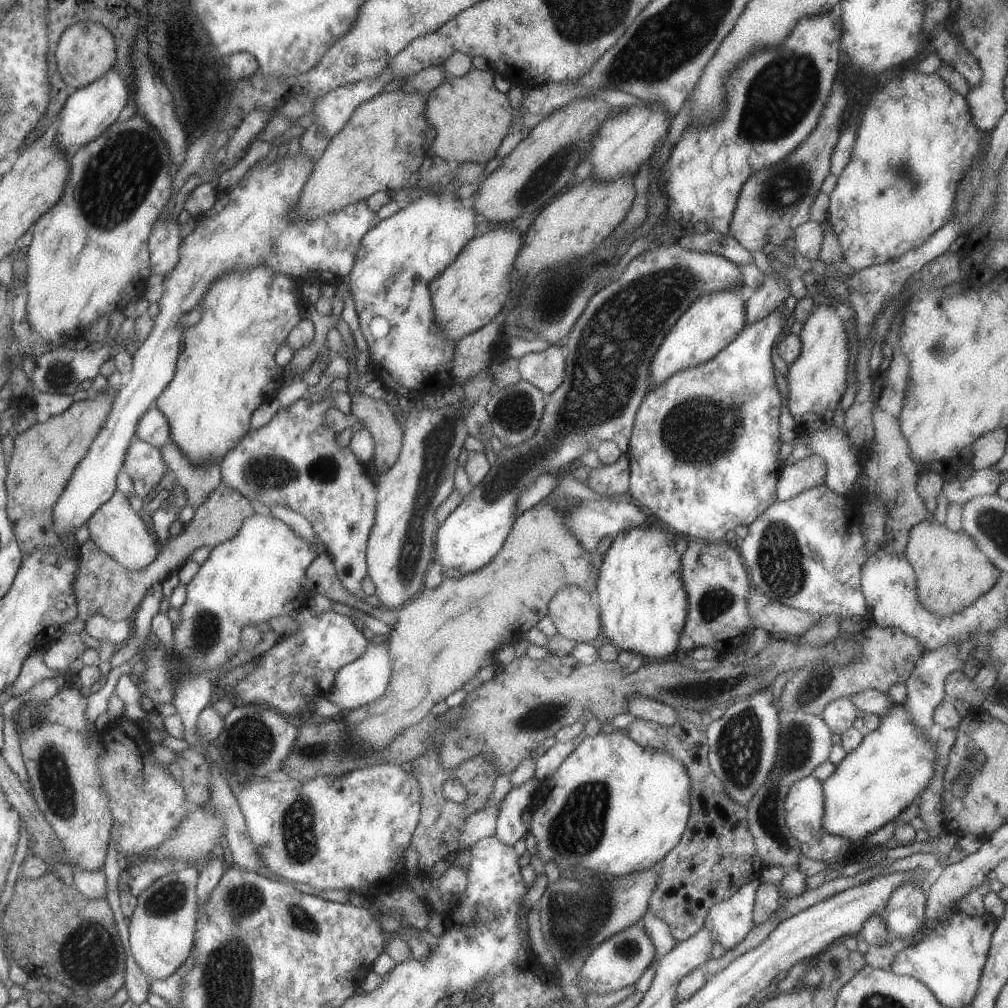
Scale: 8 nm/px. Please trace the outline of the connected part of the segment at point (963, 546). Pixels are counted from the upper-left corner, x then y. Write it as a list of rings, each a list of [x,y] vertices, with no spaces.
[[[934,519],[931,521],[921,521],[919,524],[916,524],[909,529],[908,541],[903,556],[914,570],[916,595],[920,605],[929,612],[936,614],[938,617],[948,617],[954,615],[955,613],[961,612],[961,609],[964,609],[966,606],[972,605],[977,598],[979,598],[982,594],[985,594],[985,592],[987,592],[993,586],[993,584],[996,583],[998,574],[1000,573],[998,568],[986,557],[986,554],[983,554],[979,549],[976,548],[975,543],[970,539],[969,535],[967,535],[965,532],[962,535],[960,533],[954,533],[945,525],[937,524]]]

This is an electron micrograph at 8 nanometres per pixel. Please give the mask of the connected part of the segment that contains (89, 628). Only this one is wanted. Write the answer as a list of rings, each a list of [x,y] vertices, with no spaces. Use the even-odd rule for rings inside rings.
[[[97,613],[88,616],[84,630],[91,638],[112,642],[117,647],[123,644],[123,640],[127,641],[132,631],[127,620],[112,621]]]

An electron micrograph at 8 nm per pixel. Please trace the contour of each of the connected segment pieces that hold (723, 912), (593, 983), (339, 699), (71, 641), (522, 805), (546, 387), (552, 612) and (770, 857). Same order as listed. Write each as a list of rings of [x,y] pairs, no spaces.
[[[759,880],[745,883],[729,898],[710,906],[704,926],[712,934],[715,943],[731,949],[747,936],[755,925],[752,912],[759,885]]]
[[[641,923],[629,926],[629,928],[603,941],[589,953],[578,976],[578,983],[582,993],[604,994],[615,992],[615,990],[625,988],[625,986],[631,986],[645,972],[653,958],[657,958],[656,952]]]
[[[375,638],[367,645],[364,653],[356,658],[353,662],[343,665],[336,673],[331,685],[331,688],[324,694],[324,697],[335,706],[342,709],[342,712],[350,711],[379,698],[386,689],[388,680],[390,679],[390,656],[388,654],[386,639]]]
[[[60,634],[59,638],[51,642],[42,659],[51,670],[60,670],[64,674],[64,671],[69,670],[69,664],[86,648],[79,635]]]
[[[531,776],[521,784],[511,787],[501,800],[502,805],[496,816],[494,837],[505,846],[512,847],[527,832],[521,820],[521,813],[533,802],[533,792],[538,784],[538,778]]]
[[[553,344],[543,351],[527,353],[517,362],[522,380],[548,396],[563,382],[566,351]]]
[[[578,586],[561,587],[547,605],[547,615],[556,632],[563,638],[580,642],[595,642],[601,638],[602,626],[595,598]]]
[[[779,705],[776,706],[779,711],[780,722],[780,745],[779,745],[779,760],[771,771],[771,774],[756,791],[750,803],[746,808],[746,817],[748,822],[749,832],[754,838],[754,845],[756,848],[757,856],[764,862],[765,867],[779,866],[781,874],[791,872],[798,867],[799,860],[803,858],[800,854],[799,843],[791,834],[789,827],[786,825],[784,819],[784,806],[783,801],[787,794],[788,788],[793,784],[793,781],[805,778],[811,774],[812,770],[822,762],[827,761],[830,748],[833,746],[831,743],[831,732],[829,727],[820,719],[813,715],[805,714],[801,711],[785,712],[780,710]]]

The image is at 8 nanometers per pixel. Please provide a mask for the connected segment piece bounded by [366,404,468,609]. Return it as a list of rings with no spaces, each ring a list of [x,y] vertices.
[[[447,404],[433,411],[427,408],[412,408],[408,416],[400,416],[402,447],[395,464],[387,472],[376,474],[376,507],[374,523],[366,542],[366,575],[372,580],[374,594],[381,607],[397,609],[423,589],[423,577],[434,558],[435,531],[438,522],[434,517],[437,507],[451,494],[453,472],[457,468],[457,456],[463,440],[468,436],[460,409]]]

